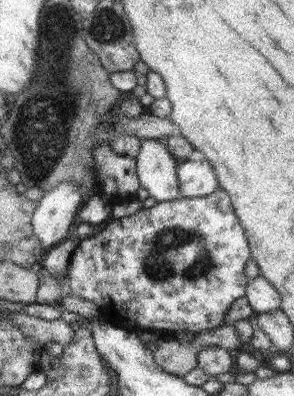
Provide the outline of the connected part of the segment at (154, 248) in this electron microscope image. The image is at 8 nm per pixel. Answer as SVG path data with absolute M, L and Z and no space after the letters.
M215 189L211 194L185 198L181 197L175 200L157 201L155 206L150 208L141 208L130 216L123 218L111 218L107 222L97 227L96 233L83 240L77 240L76 249L71 253L69 264L64 272L64 280L58 281L55 275L50 273L49 269L42 266L37 273L39 277L39 286L37 289L37 304L54 306L59 302L63 302L67 296L78 296L83 300L89 300L97 305L99 309L106 307L113 312L119 314L123 318L127 318L129 322L136 322L139 330L152 331L158 334L168 332L176 333L178 330L187 332L200 333L205 330L217 328L223 324L225 314L230 310L231 305L237 299L246 295L246 286L248 278L245 274L247 261L251 259L251 251L248 245L245 228L239 224L238 216L235 214L231 204L231 197L221 189Z

